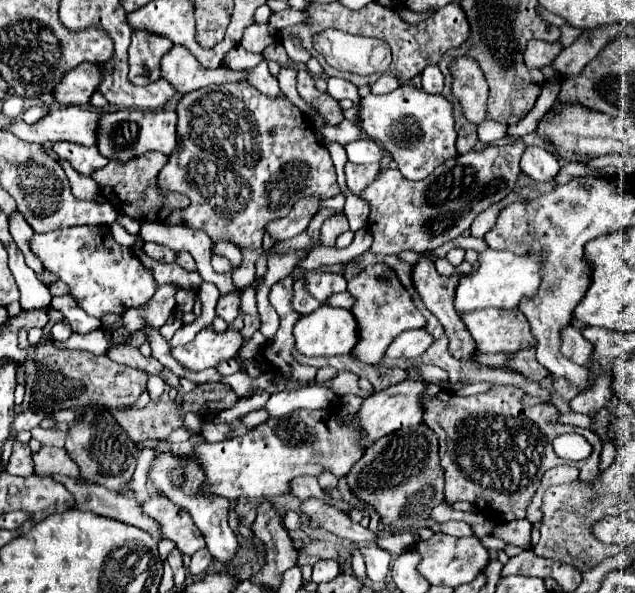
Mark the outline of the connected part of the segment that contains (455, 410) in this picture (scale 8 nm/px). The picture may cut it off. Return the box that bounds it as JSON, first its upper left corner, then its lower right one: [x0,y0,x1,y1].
[424,386,602,522]

